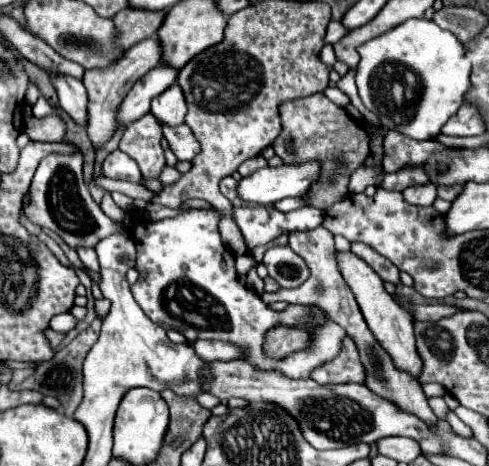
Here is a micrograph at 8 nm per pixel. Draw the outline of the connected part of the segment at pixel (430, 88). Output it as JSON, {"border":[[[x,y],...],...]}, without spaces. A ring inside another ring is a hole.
{"border":[[[407,19],[401,25],[369,39],[359,47],[361,61],[355,83],[363,105],[379,117],[385,129],[399,131],[417,141],[433,139],[449,117],[463,105],[463,93],[471,87],[471,65],[465,63],[463,43],[429,19]],[[393,85],[403,85],[401,105],[395,103]]]}

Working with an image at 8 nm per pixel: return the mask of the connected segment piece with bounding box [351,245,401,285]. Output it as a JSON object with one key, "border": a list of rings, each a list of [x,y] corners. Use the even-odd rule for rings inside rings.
{"border":[[[351,245],[353,247],[353,253],[357,257],[361,257],[383,281],[389,281],[393,285],[399,285],[401,279],[399,279],[399,269],[395,265],[391,265],[391,261],[387,261],[385,257],[381,257],[379,253],[375,253],[371,247],[367,245]]]}

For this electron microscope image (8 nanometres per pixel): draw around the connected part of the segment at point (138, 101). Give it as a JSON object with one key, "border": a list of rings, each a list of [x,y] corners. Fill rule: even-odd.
{"border":[[[161,63],[159,67],[151,69],[143,79],[139,79],[119,109],[119,123],[131,123],[149,113],[151,99],[169,89],[177,81],[177,73],[179,71],[175,67]]]}

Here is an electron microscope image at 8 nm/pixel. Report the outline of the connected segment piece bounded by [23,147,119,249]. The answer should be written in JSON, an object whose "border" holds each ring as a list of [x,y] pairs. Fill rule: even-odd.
{"border":[[[77,147],[71,155],[47,155],[47,157],[43,157],[43,161],[39,163],[39,167],[35,171],[31,187],[29,187],[31,201],[23,209],[23,213],[27,215],[29,221],[55,231],[73,249],[79,245],[93,247],[103,237],[119,231],[119,225],[115,221],[111,221],[107,215],[103,215],[99,205],[91,199],[89,189],[83,183],[81,165],[83,165],[83,155]]]}

